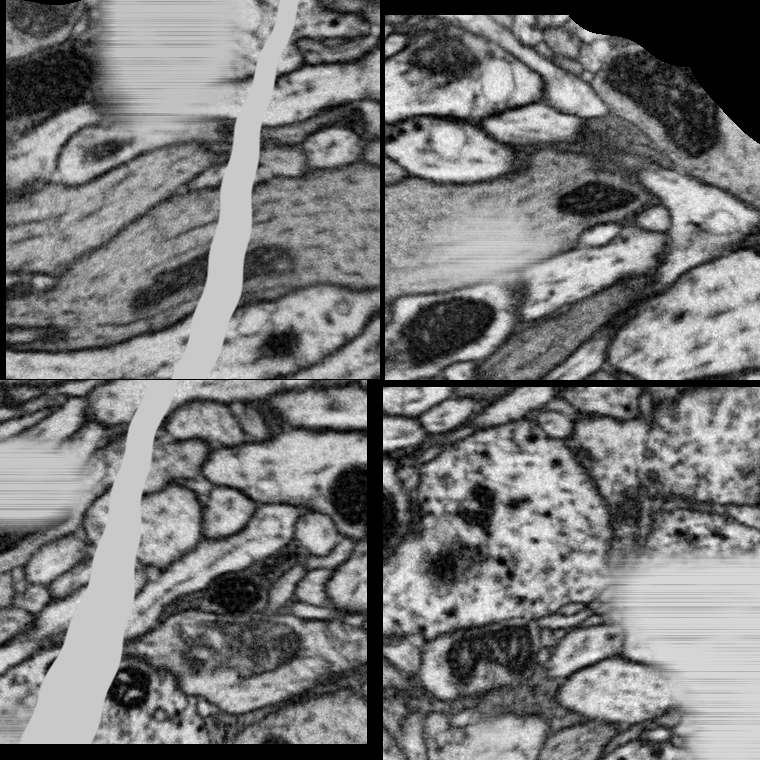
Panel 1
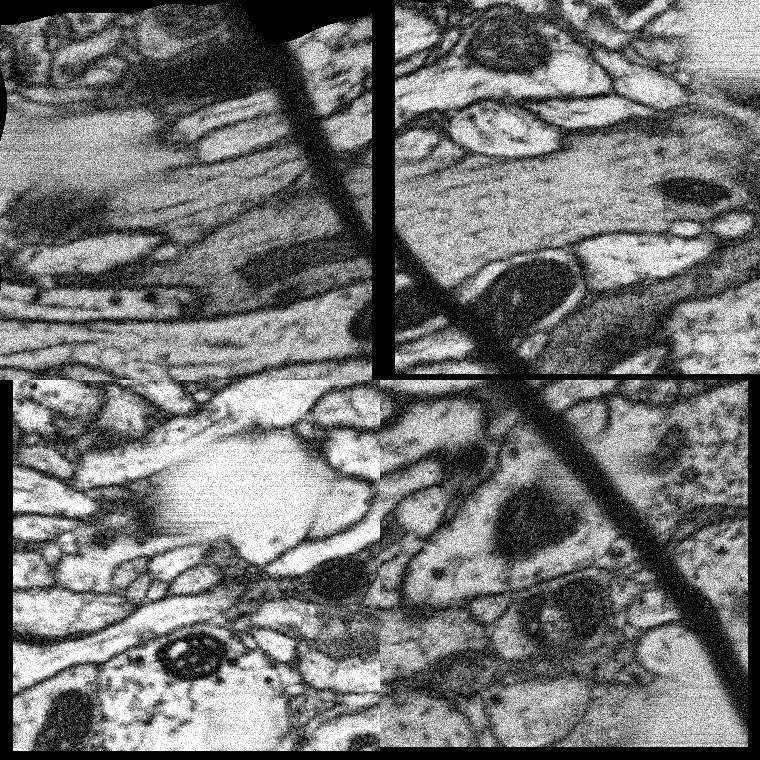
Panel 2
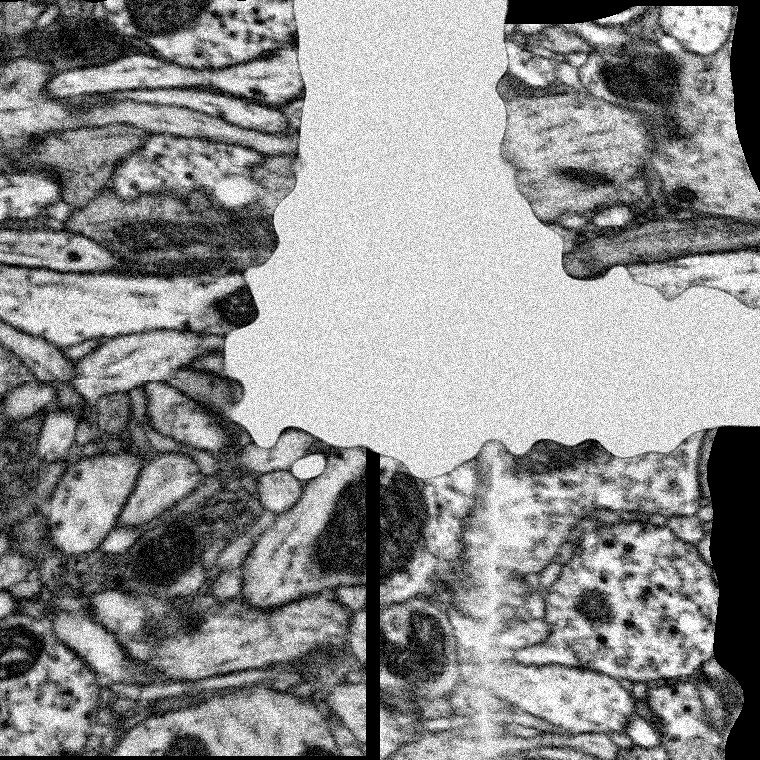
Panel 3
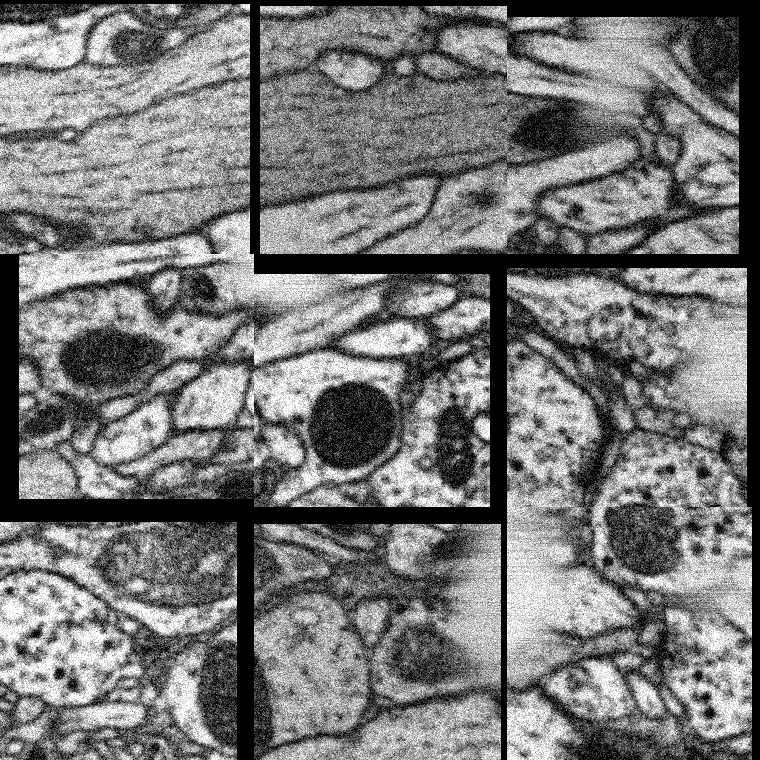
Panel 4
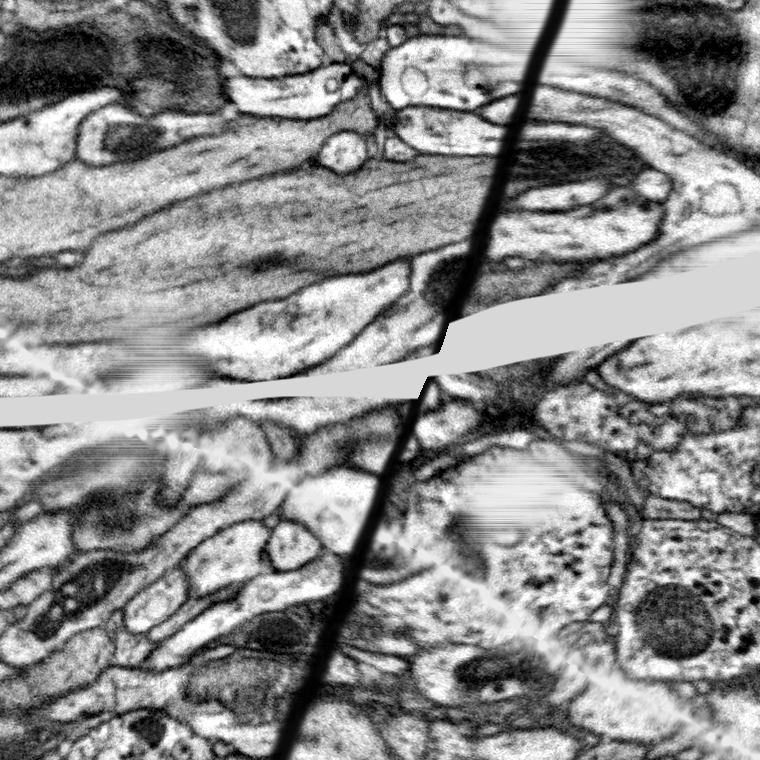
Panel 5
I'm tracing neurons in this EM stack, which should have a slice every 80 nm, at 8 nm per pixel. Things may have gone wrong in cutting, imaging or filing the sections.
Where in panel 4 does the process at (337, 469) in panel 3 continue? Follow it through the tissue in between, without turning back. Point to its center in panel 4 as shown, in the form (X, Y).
(536, 476)

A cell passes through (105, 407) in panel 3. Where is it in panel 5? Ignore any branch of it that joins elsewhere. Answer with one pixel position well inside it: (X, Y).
(86, 597)

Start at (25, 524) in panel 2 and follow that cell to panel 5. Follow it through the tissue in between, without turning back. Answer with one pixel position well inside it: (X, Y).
(26, 591)

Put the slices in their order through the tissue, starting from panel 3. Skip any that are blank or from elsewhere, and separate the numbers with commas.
3, 2, 1, 5, 4

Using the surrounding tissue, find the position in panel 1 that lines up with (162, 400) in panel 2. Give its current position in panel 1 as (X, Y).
(12, 412)

